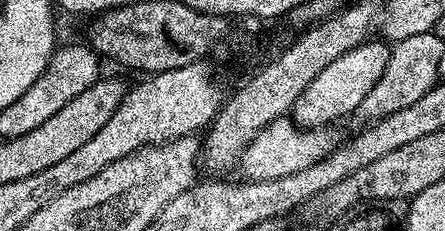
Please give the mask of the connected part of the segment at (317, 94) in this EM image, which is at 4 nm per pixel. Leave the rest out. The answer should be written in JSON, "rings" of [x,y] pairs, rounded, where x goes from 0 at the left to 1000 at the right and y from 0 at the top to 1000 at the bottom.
{"rings":[[[829,169],[804,203],[778,221],[778,238],[760,238],[751,273],[742,273],[712,325],[670,411],[652,494],[667,541],[685,558],[724,558],[746,528],[764,524],[771,506],[798,494],[807,476],[813,429],[831,411],[831,385],[849,342],[858,342],[858,307],[867,307],[867,281],[881,234],[879,208],[861,173]]]}

